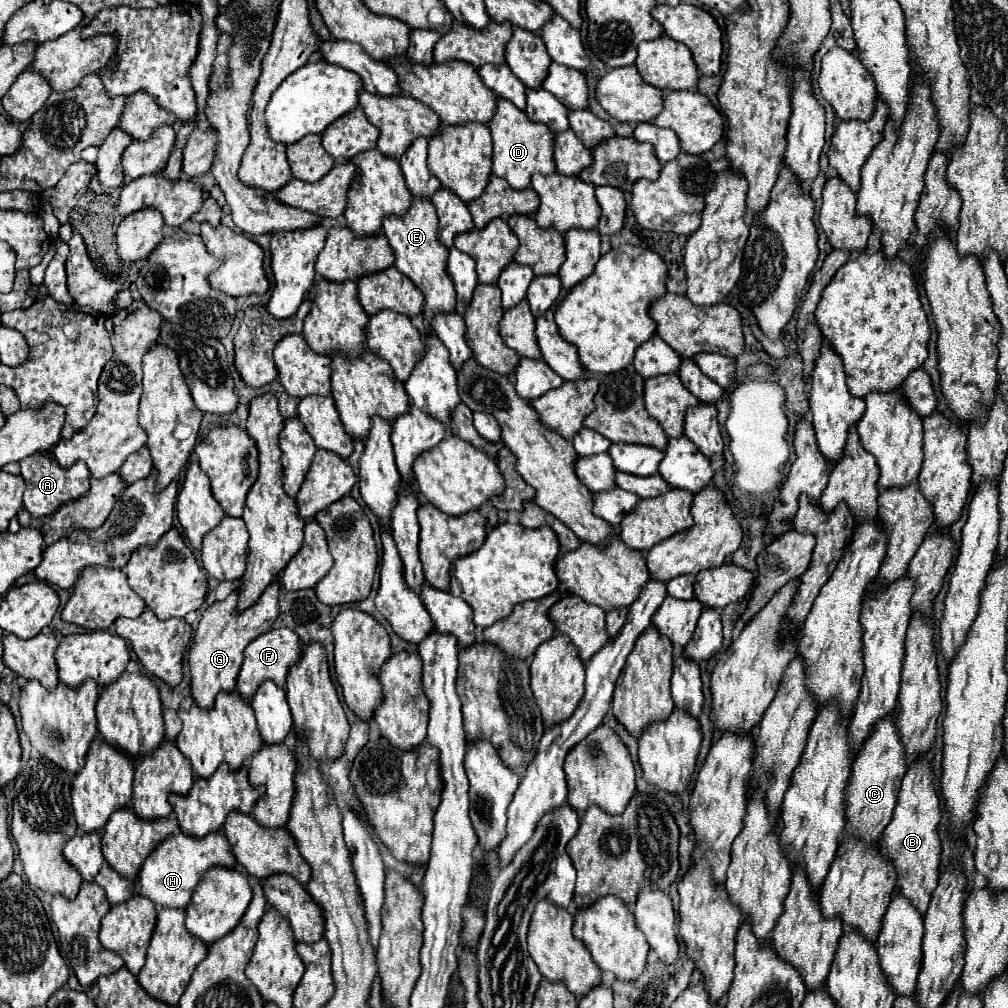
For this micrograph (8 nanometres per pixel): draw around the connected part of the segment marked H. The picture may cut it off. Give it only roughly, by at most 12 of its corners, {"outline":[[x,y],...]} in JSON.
{"outline":[[221,830],[165,838],[141,866],[139,894],[185,908],[211,866],[235,868]]}

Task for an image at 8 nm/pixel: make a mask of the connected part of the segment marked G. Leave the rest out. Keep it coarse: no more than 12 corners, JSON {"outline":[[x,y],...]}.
{"outline":[[279,580],[247,610],[213,602],[189,652],[201,708],[235,690],[243,650],[279,618]]}

